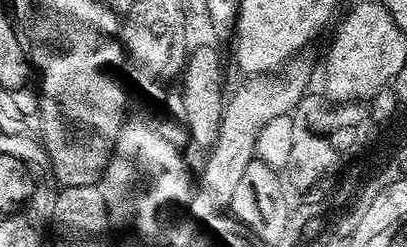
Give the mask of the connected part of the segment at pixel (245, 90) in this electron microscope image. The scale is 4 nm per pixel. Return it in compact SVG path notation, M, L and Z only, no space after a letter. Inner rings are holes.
M293 59L283 69L274 73L262 73L249 76L236 89L236 94L229 96L224 103L224 114L218 139L212 149L207 150L204 170L195 178L194 188L186 202L188 213L197 217L200 223L207 223L218 213L223 213L231 206L234 191L245 173L246 167L256 157L258 135L270 119L286 115L295 109L305 93L309 92L308 80L312 77L312 65L304 59Z

